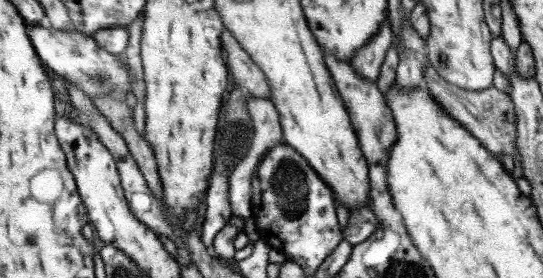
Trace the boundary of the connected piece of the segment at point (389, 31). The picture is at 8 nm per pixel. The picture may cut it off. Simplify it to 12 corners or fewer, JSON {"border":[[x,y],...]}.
{"border":[[387,16],[381,31],[357,52],[354,69],[378,82],[392,46]]}

